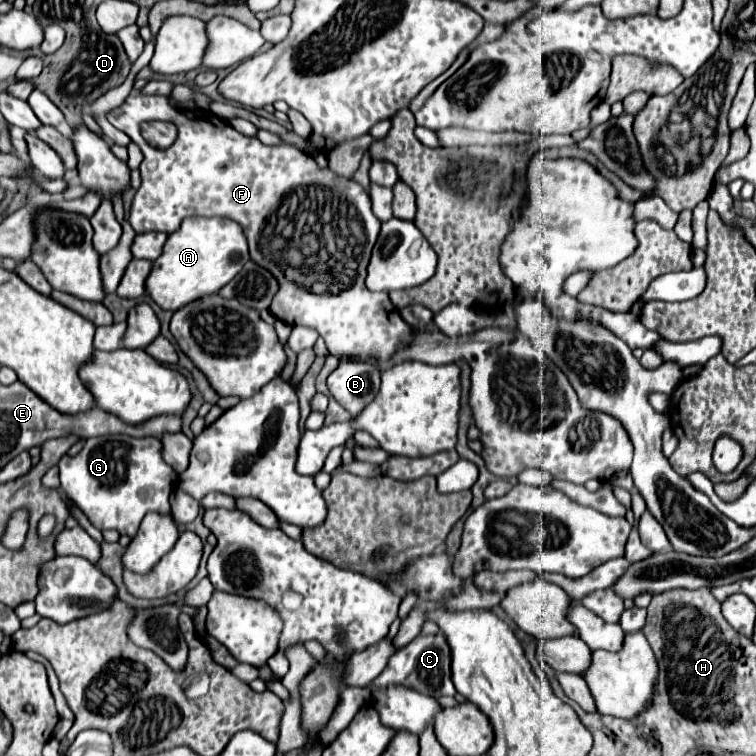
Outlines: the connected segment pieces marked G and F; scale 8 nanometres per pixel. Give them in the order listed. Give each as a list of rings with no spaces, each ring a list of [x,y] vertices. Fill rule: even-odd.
[[[105,435],[105,437],[91,437],[85,441],[79,457],[63,457],[59,461],[59,477],[61,489],[67,493],[69,499],[87,515],[87,519],[99,531],[115,529],[121,535],[135,537],[141,519],[149,513],[169,513],[169,495],[173,485],[177,483],[177,473],[163,463],[161,459],[161,441],[157,437],[127,437],[127,435]]]
[[[131,93],[125,103],[107,113],[111,125],[121,129],[131,137],[133,143],[139,145],[143,153],[141,171],[141,187],[133,199],[129,223],[137,233],[145,231],[163,231],[173,233],[183,219],[201,215],[201,217],[227,217],[241,225],[249,243],[251,259],[265,267],[279,285],[279,291],[273,297],[269,311],[289,323],[289,325],[307,325],[315,327],[331,355],[335,357],[363,357],[363,359],[389,359],[399,341],[411,341],[413,327],[403,323],[399,311],[389,301],[389,293],[371,293],[365,287],[367,277],[367,259],[371,257],[371,249],[377,241],[381,221],[371,211],[371,201],[367,191],[353,179],[339,177],[329,167],[321,169],[315,159],[293,147],[293,145],[263,145],[257,137],[247,137],[235,131],[227,121],[219,119],[211,111],[179,111],[169,105],[167,97],[159,95],[143,95]],[[143,121],[175,121],[179,133],[175,143],[169,149],[155,149],[151,147],[139,131]],[[283,199],[301,199],[301,219],[297,211],[291,219],[285,219],[285,233],[281,239],[271,245],[263,239],[263,231],[267,229],[271,215],[275,215],[283,203]]]

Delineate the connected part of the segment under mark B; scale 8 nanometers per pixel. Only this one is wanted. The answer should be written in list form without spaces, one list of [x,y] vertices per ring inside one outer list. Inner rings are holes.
[[[341,363],[329,377],[327,387],[333,399],[349,413],[357,415],[379,391],[381,371],[367,363]]]

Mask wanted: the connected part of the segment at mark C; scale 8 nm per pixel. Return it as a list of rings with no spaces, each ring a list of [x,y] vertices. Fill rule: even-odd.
[[[443,633],[437,635],[419,635],[415,641],[407,643],[405,647],[397,649],[387,667],[381,671],[379,677],[373,679],[375,687],[387,687],[391,683],[413,687],[423,695],[455,695],[455,687],[451,683],[451,649]]]

